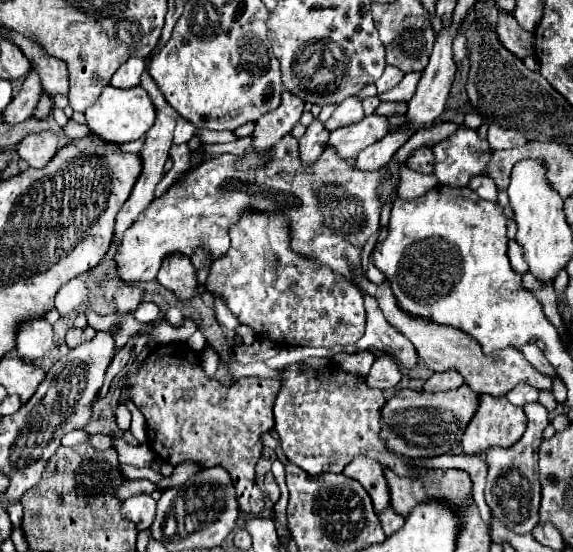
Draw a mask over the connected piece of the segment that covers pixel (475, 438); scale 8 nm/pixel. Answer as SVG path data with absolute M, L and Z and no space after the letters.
M481 393L479 407L463 433L463 441L461 441L463 451L477 455L491 447L509 447L515 441L519 441L521 433L525 431L525 425L527 425L527 417L521 407L511 405L509 401L505 401L505 397L491 397L487 393Z

